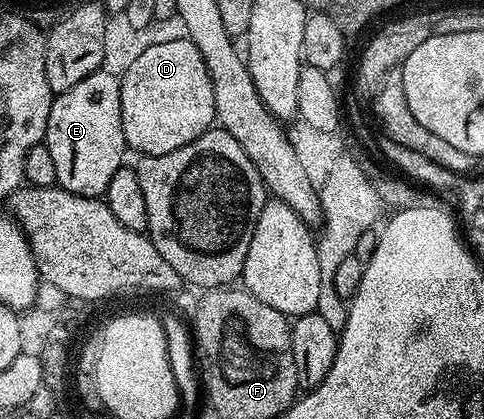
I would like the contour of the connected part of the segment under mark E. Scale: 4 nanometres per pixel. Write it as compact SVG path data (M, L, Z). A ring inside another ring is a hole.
M101 67L86 75L82 83L55 94L43 144L48 146L50 159L54 159L59 188L79 197L103 198L116 172L126 165L120 77Z

